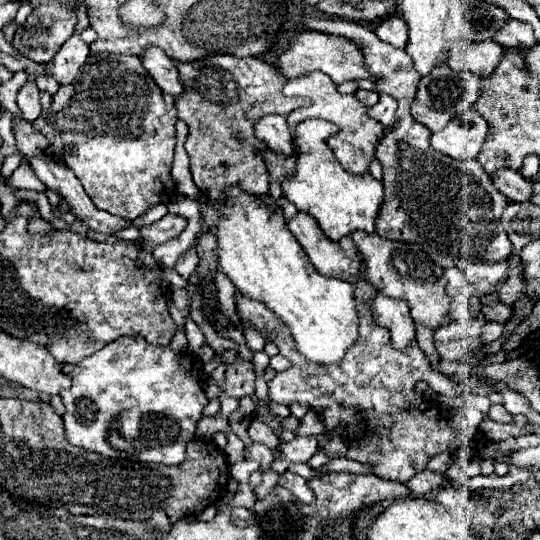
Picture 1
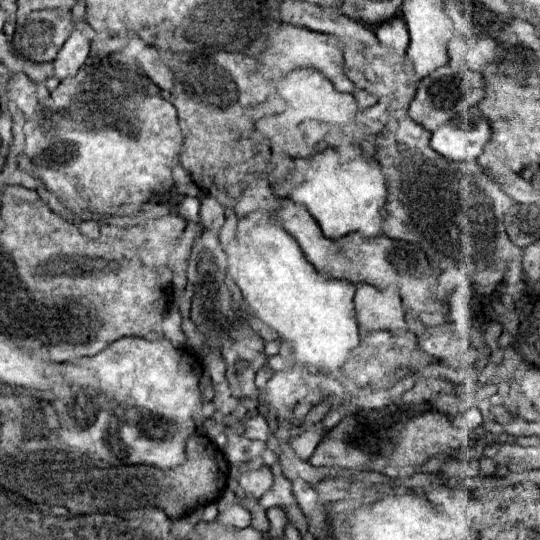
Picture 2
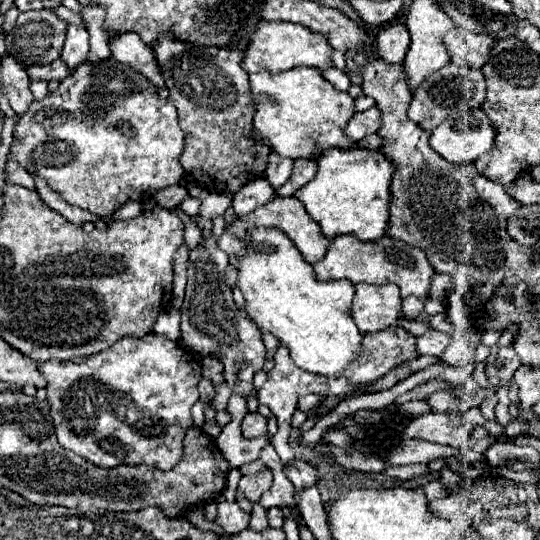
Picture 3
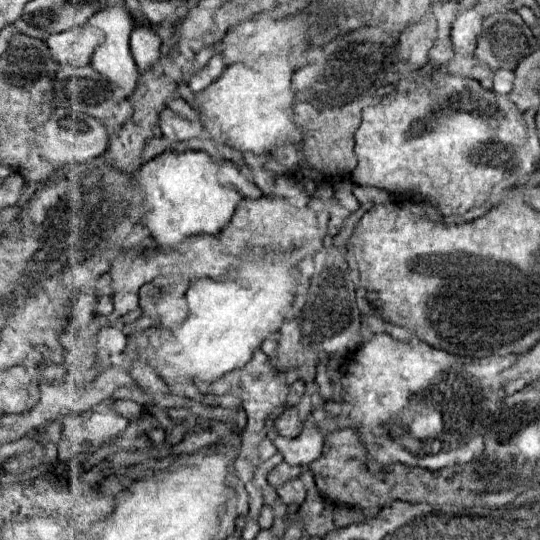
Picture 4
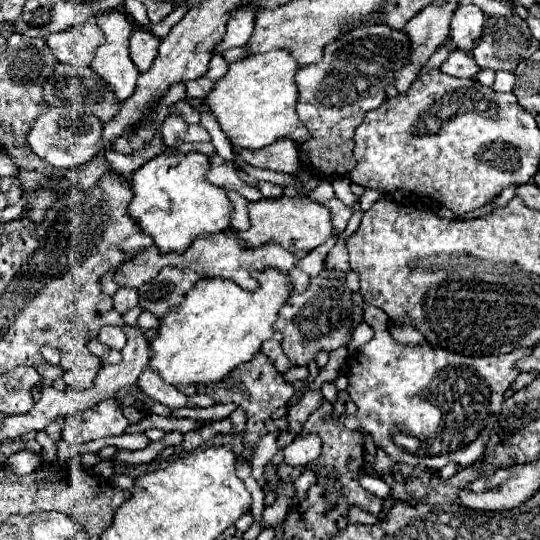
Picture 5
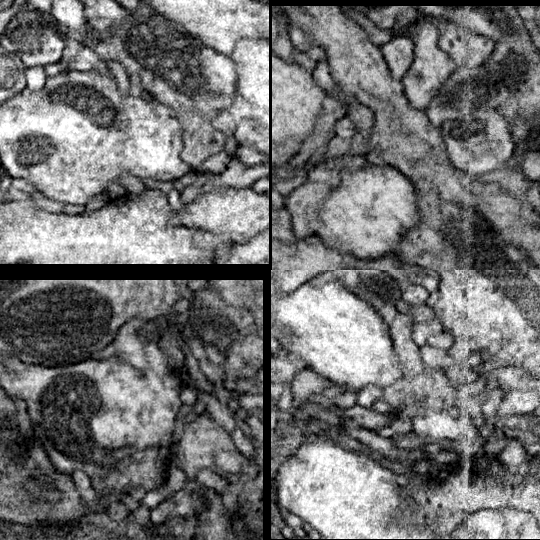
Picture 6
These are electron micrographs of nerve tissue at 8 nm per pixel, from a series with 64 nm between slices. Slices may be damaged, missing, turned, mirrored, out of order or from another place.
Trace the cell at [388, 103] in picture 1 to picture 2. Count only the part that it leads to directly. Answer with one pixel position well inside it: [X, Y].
[372, 121]

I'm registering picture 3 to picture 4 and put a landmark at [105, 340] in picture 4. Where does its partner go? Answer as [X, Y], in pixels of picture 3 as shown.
[434, 340]

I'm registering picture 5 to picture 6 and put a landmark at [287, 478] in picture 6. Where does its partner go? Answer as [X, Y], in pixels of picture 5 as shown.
[253, 480]

